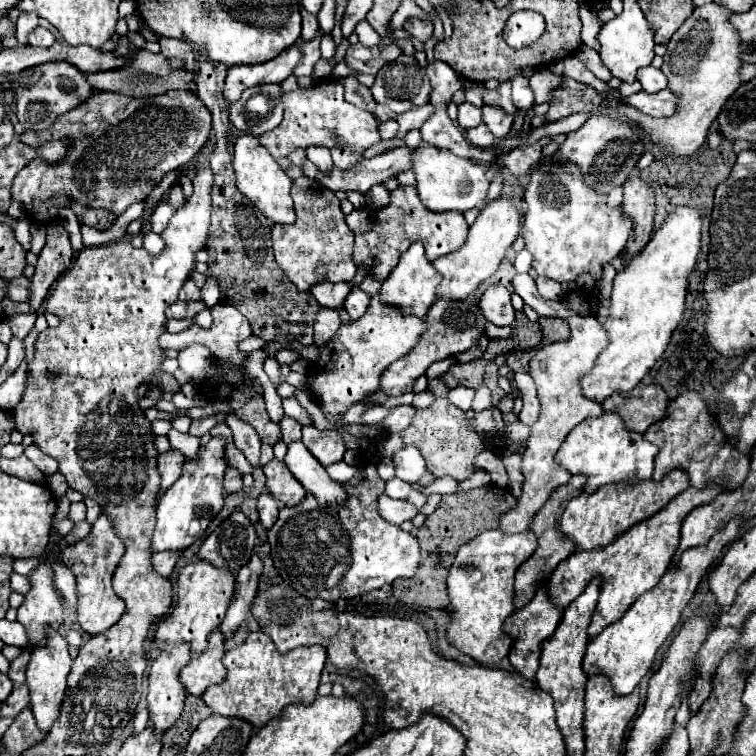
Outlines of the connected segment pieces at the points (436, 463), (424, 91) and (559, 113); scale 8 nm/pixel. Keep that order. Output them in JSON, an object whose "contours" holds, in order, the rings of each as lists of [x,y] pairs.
{"contours":[[[[436,398],[428,408],[416,410],[412,424],[400,436],[402,436],[404,444],[416,446],[420,450],[430,474],[434,474],[436,478],[450,476],[458,482],[466,480],[472,472],[478,470],[474,462],[480,452],[484,452],[484,450],[500,452],[496,446],[486,442],[486,438],[482,434],[468,428],[466,412],[456,408],[454,404],[450,404],[448,398]]],[[[402,54],[398,60],[386,64],[376,74],[372,96],[378,104],[402,114],[414,106],[422,106],[430,98],[430,82],[424,68],[418,66],[414,56]]],[[[564,76],[562,84],[556,88],[550,100],[550,110],[546,112],[546,124],[576,112],[592,112],[594,108],[600,106],[600,102],[602,102],[602,96],[598,90],[594,90],[584,82],[570,80]]]]}

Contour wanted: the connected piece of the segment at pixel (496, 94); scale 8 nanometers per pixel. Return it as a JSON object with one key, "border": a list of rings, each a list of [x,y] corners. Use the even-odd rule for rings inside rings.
{"border":[[[510,80],[502,82],[500,90],[494,90],[494,92],[484,88],[484,104],[488,104],[488,106],[500,106],[508,114],[514,114],[516,108],[514,108],[514,104],[510,100]]]}

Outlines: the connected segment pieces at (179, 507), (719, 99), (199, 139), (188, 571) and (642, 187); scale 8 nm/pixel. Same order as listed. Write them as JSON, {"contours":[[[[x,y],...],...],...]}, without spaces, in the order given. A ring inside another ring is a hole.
{"contours":[[[[212,438],[206,446],[200,446],[198,460],[186,460],[180,480],[176,480],[156,506],[156,528],[152,534],[152,552],[182,552],[192,542],[202,538],[212,518],[224,506],[222,478],[224,478],[224,440]]],[[[714,2],[698,6],[694,8],[692,16],[688,16],[686,22],[678,28],[678,32],[670,38],[666,46],[668,50],[664,54],[662,72],[668,78],[668,88],[680,96],[678,112],[674,116],[652,118],[626,104],[610,102],[612,108],[618,108],[620,114],[624,114],[628,120],[640,124],[652,136],[654,142],[662,144],[666,152],[674,156],[690,156],[704,144],[708,130],[716,120],[722,104],[742,84],[742,40],[738,36],[738,30],[730,22],[730,16],[732,14],[728,8],[722,8]]],[[[170,90],[156,98],[136,100],[128,96],[118,96],[110,92],[96,92],[86,104],[80,104],[78,108],[72,108],[70,112],[58,116],[46,132],[25,131],[21,135],[22,142],[32,148],[42,148],[44,142],[50,140],[74,140],[70,144],[70,152],[66,154],[66,160],[62,164],[46,164],[42,156],[36,156],[18,176],[12,184],[12,198],[24,204],[26,214],[32,222],[54,222],[58,218],[58,208],[68,206],[68,198],[72,196],[82,206],[94,206],[94,208],[108,208],[114,214],[124,214],[128,206],[142,202],[150,190],[162,180],[162,176],[170,170],[176,170],[184,166],[192,156],[206,144],[212,130],[212,116],[206,110],[206,106],[198,100],[198,96],[190,90]],[[102,154],[114,154],[102,164]]],[[[198,558],[178,572],[178,604],[176,608],[158,624],[156,640],[160,642],[188,642],[192,652],[200,654],[206,650],[208,634],[224,620],[226,610],[236,592],[236,572],[214,568],[210,562]]],[[[630,176],[624,184],[622,210],[634,220],[632,234],[628,238],[626,250],[630,254],[642,250],[652,234],[654,222],[654,188],[646,186],[646,180],[640,176]]]]}

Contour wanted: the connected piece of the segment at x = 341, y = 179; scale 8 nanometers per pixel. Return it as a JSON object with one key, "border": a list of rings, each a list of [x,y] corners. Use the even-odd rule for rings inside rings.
{"border":[[[402,146],[402,148],[392,148],[384,154],[378,154],[370,160],[362,160],[356,168],[350,172],[342,172],[338,168],[332,168],[330,176],[322,176],[318,168],[312,162],[306,162],[302,166],[304,174],[308,178],[316,178],[330,190],[356,190],[366,194],[374,184],[386,182],[390,176],[396,176],[398,172],[404,172],[410,168],[410,154],[414,154],[414,148]]]}

